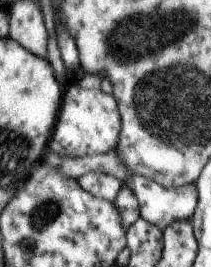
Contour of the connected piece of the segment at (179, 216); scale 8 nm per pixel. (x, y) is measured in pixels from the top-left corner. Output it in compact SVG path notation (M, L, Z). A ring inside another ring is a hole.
M130 175L122 184L136 197L139 218L160 230L174 221L188 221L194 212L194 184L166 188L140 175Z

